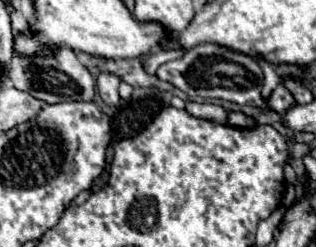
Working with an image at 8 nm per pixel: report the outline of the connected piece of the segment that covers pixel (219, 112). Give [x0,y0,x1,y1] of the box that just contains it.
[203,103,227,123]

